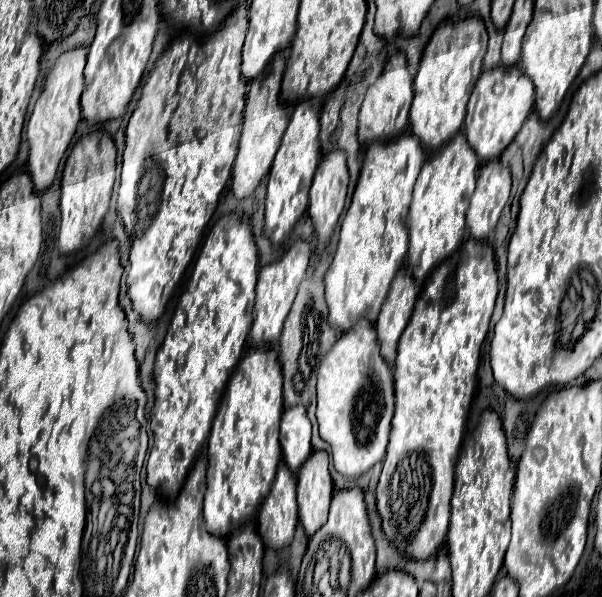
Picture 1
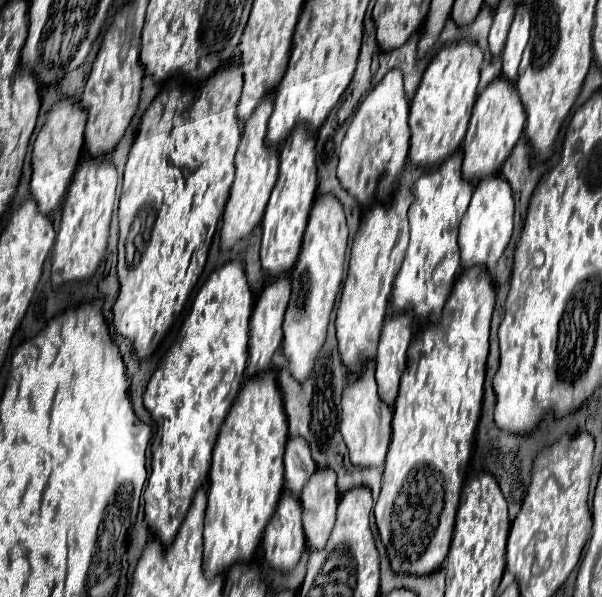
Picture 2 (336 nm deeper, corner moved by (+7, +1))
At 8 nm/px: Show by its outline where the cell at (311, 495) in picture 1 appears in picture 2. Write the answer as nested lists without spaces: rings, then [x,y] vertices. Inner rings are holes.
[[[318,469],[304,485],[300,503],[304,509],[304,533],[310,549],[322,549],[330,537],[338,507],[336,473],[332,469]]]

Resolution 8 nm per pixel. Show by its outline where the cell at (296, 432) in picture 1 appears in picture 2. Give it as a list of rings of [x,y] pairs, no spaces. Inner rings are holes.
[[[290,437],[284,451],[284,481],[292,495],[300,497],[306,479],[316,471],[316,463],[310,457],[306,439]]]

